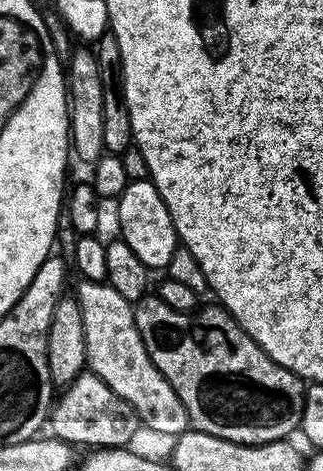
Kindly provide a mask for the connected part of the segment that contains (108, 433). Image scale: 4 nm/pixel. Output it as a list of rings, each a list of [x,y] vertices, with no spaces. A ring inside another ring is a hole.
[[[83,373],[72,381],[53,400],[52,410],[48,416],[48,427],[54,431],[53,438],[63,439],[71,445],[83,443],[86,449],[101,449],[103,447],[128,447],[132,435],[140,426],[138,415],[107,385],[99,375]]]

